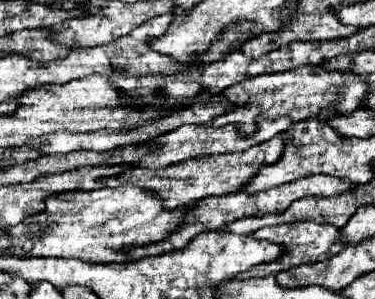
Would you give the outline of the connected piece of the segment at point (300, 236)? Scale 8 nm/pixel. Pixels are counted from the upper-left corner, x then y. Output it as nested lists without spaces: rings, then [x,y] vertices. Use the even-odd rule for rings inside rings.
[[[291,222],[291,224],[279,224],[279,226],[265,226],[265,228],[253,232],[251,236],[259,238],[259,240],[269,240],[269,242],[281,244],[285,248],[285,254],[281,258],[277,258],[275,262],[269,262],[267,266],[261,266],[261,268],[253,266],[251,270],[241,274],[239,278],[265,278],[269,274],[277,274],[277,272],[289,270],[299,264],[321,262],[321,260],[327,260],[329,256],[341,252],[341,248],[347,246],[347,242],[341,238],[339,228],[335,228],[331,224],[315,224],[315,222]]]

